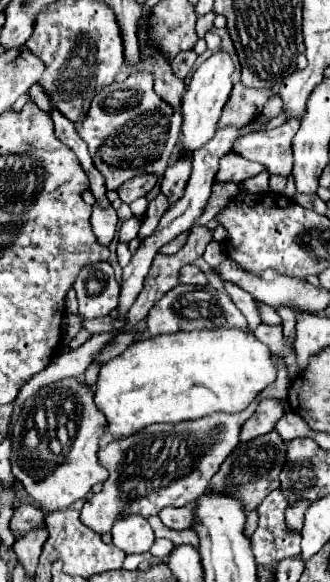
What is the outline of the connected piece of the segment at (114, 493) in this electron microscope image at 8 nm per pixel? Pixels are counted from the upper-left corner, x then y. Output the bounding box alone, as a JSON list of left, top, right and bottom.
[82,355,288,535]

